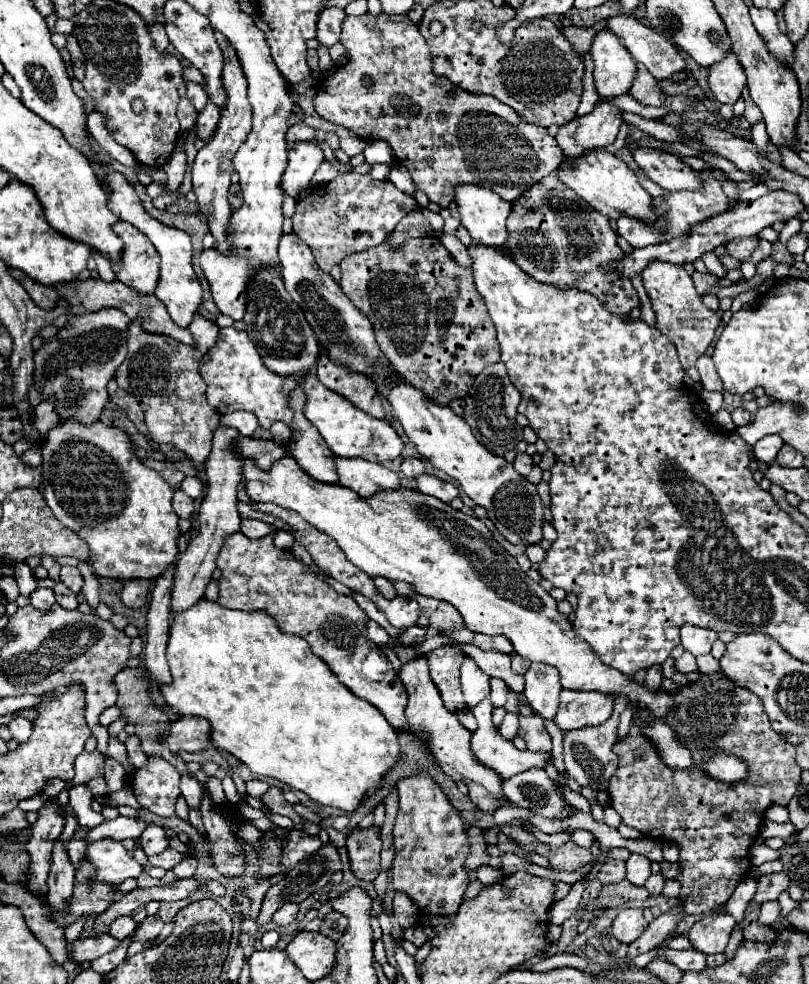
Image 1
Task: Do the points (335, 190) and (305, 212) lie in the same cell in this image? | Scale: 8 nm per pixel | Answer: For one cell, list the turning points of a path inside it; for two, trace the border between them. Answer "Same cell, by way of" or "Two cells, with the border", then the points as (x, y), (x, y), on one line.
Same cell, by way of (325, 209)

